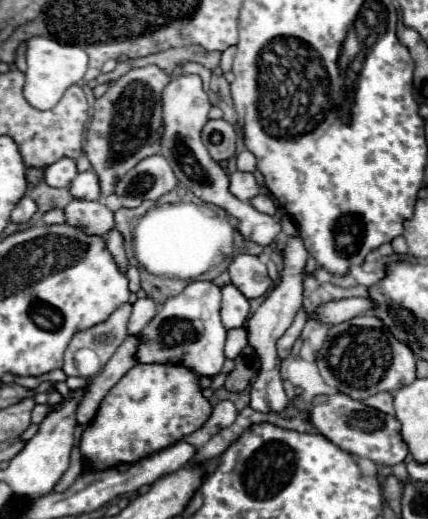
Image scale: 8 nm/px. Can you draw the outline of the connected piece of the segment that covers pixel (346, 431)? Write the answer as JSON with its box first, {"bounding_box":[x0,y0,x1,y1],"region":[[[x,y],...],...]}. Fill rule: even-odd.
{"bounding_box":[308,393,408,467],"region":[[[342,393],[318,395],[314,399],[314,407],[308,411],[308,423],[340,449],[354,453],[356,457],[368,457],[374,463],[392,467],[404,461],[404,457],[408,455],[406,443],[400,437],[400,425],[392,415],[382,415],[376,409],[370,409],[368,405],[354,401]]]}

